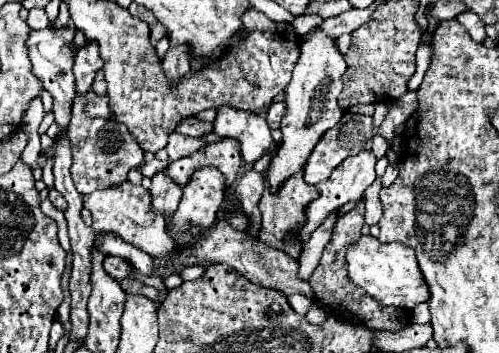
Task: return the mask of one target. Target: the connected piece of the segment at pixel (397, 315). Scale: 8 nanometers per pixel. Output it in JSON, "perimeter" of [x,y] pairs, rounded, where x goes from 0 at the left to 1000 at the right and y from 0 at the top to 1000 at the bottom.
{"perimeter":[[[717,572],[709,595],[701,595],[697,606],[689,606],[665,657],[661,686],[649,703],[645,737],[637,748],[637,759],[629,765],[625,788],[617,793],[633,850],[669,895],[669,901],[685,901],[689,912],[705,912],[705,918],[725,918],[737,929],[766,929],[766,935],[802,935],[818,918],[814,884],[806,873],[770,873],[762,861],[754,861],[749,850],[741,850],[741,839],[725,822],[705,810],[701,788],[697,788],[697,748],[693,748],[693,703],[701,697],[701,686],[713,686],[725,669],[725,640],[729,640],[729,572]]]}

